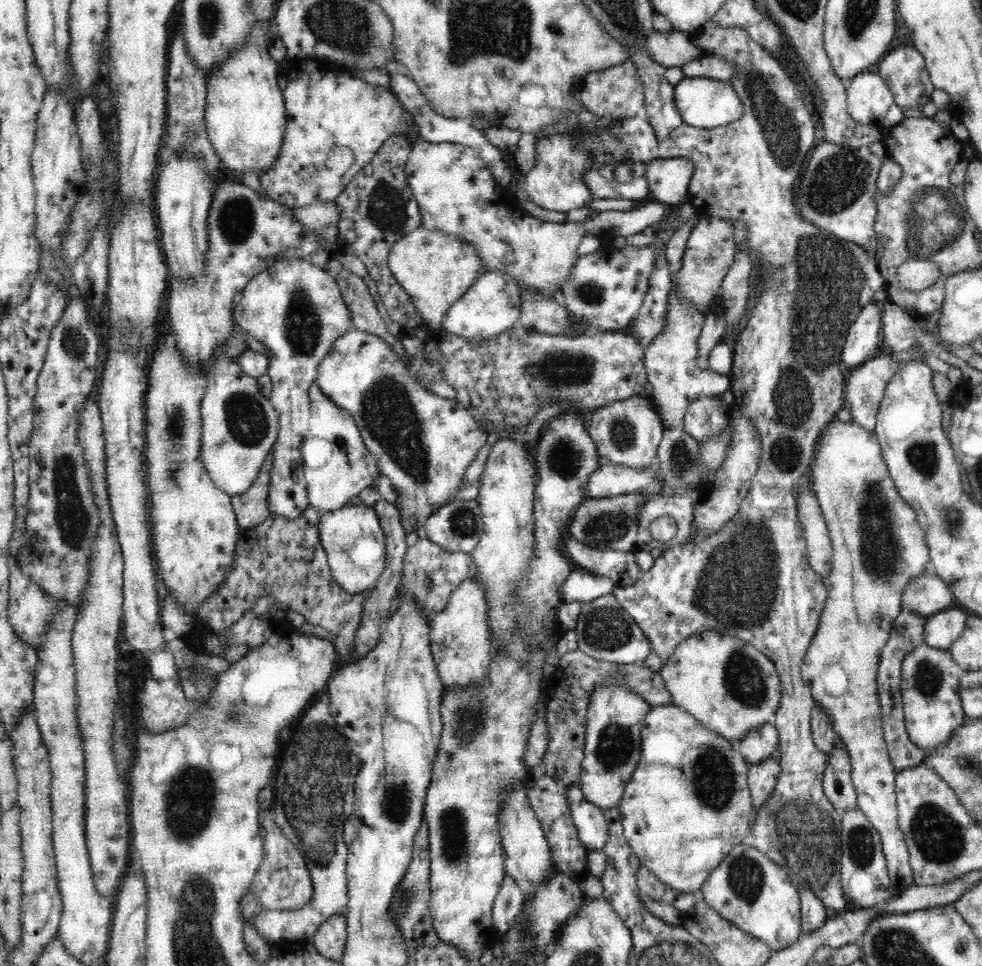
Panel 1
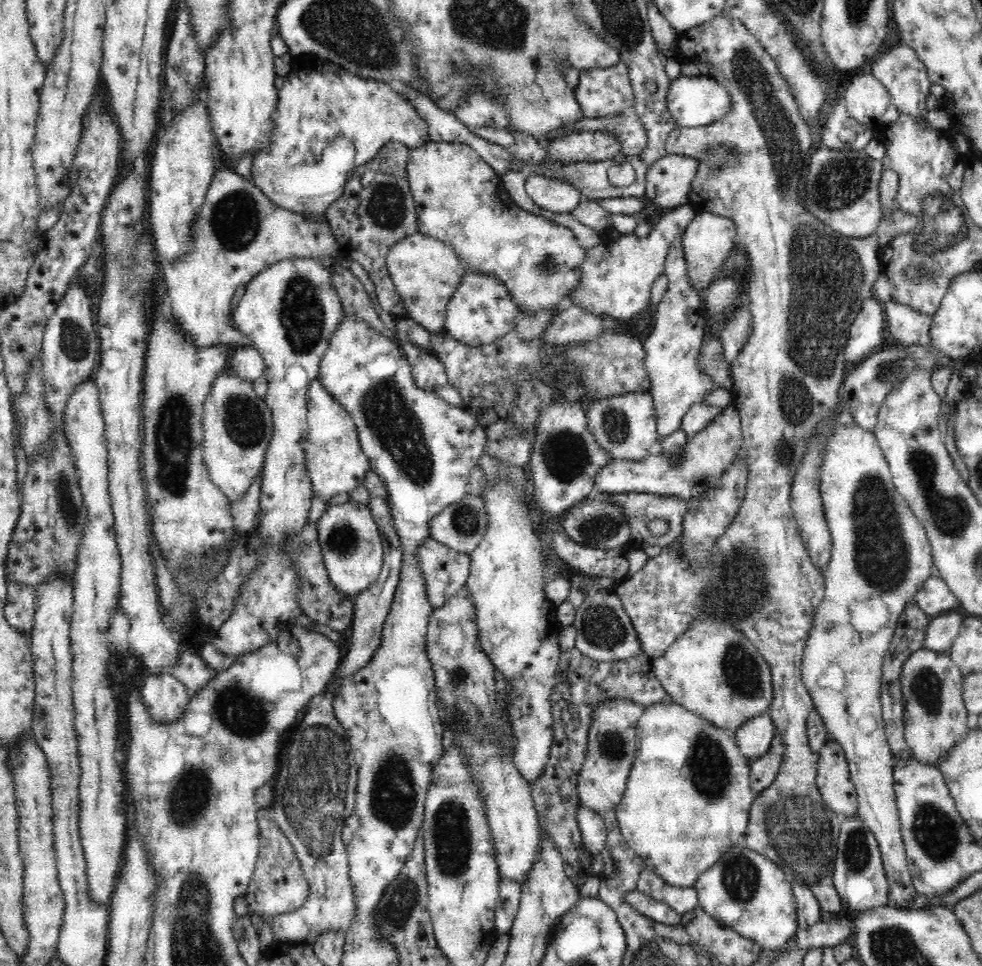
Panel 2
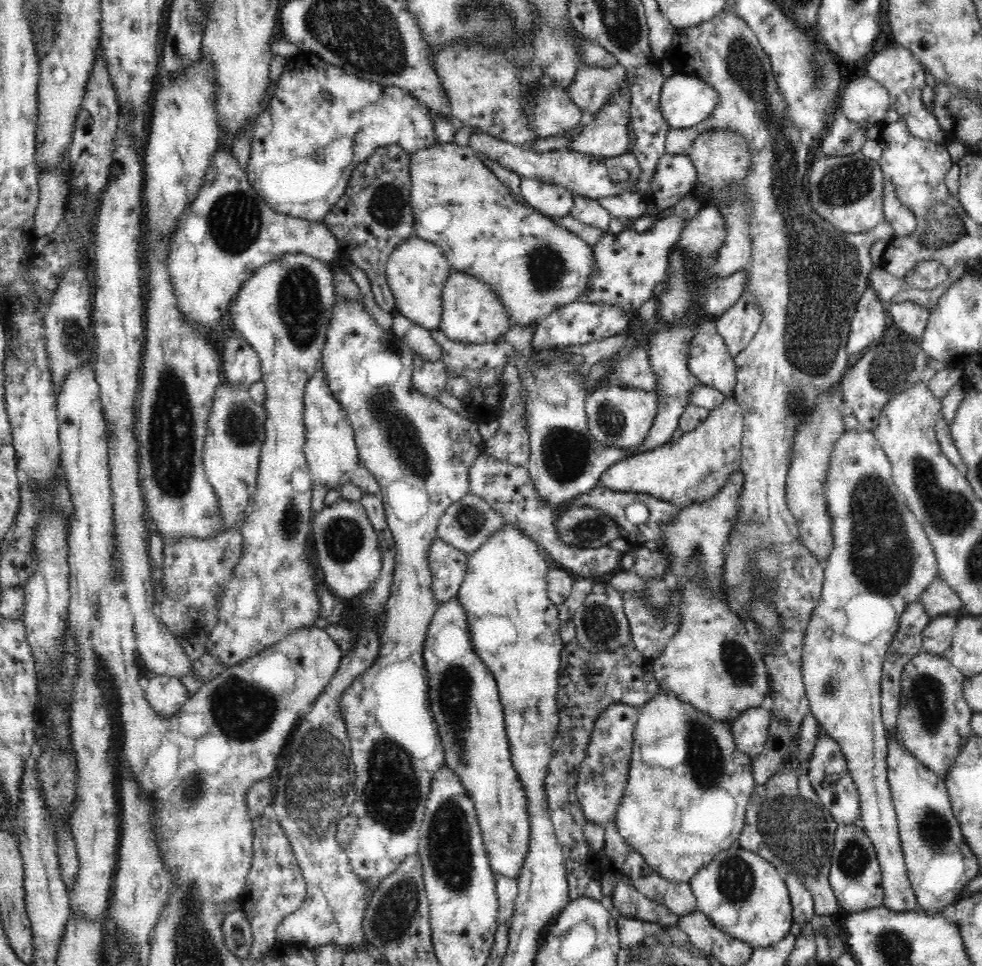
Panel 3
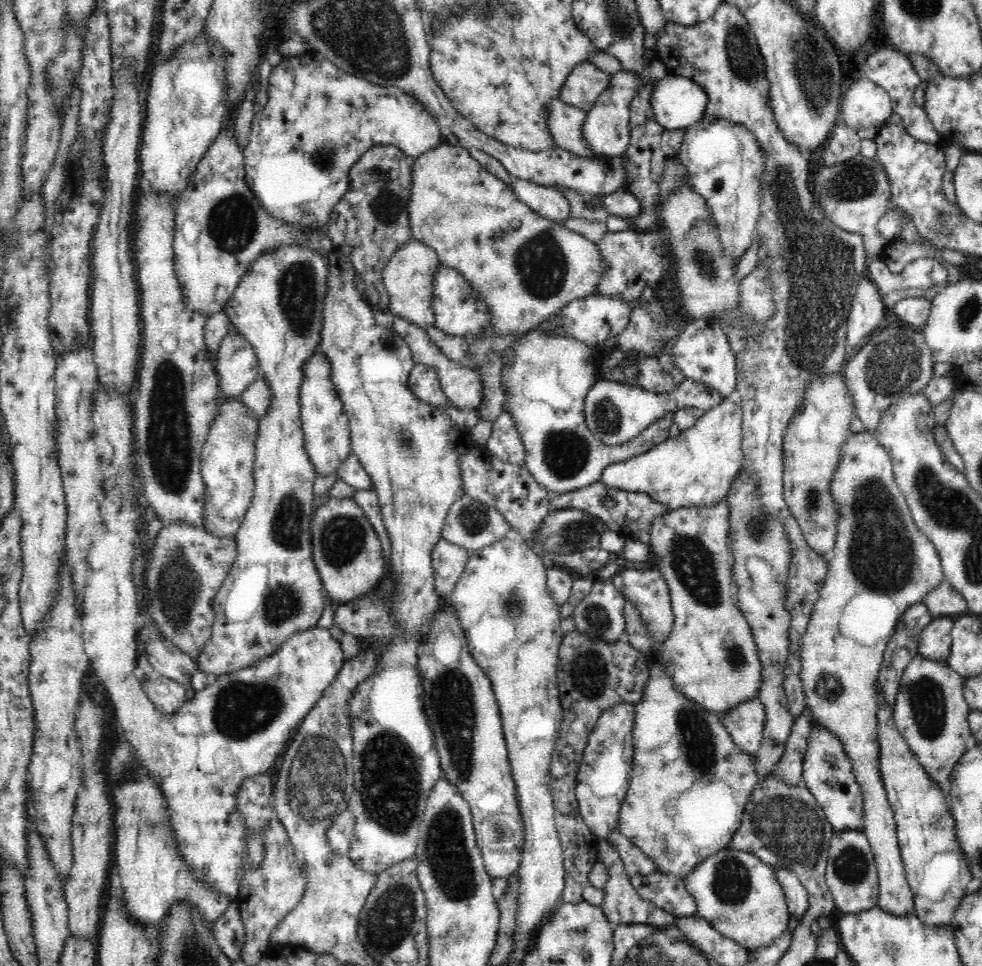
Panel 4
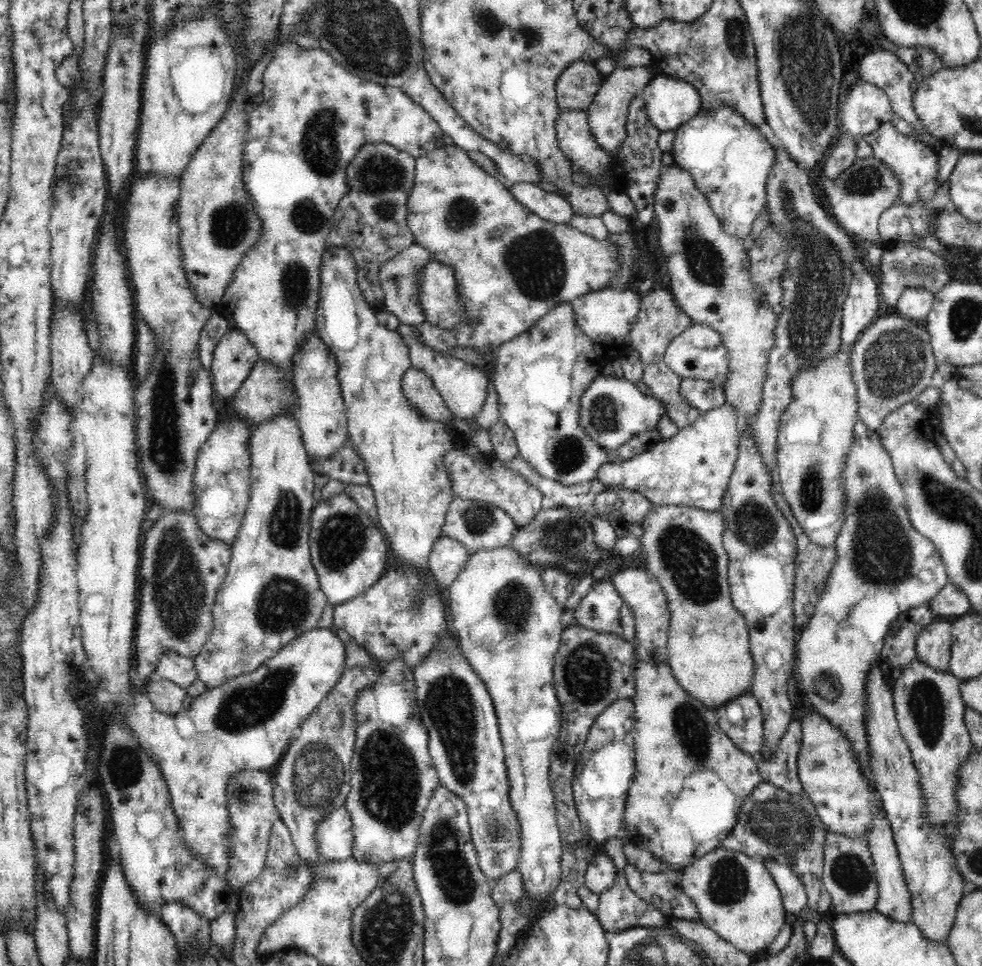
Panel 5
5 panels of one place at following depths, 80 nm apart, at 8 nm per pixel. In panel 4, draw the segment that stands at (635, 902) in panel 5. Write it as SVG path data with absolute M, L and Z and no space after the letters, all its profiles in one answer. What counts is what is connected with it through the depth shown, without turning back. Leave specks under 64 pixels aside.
M599 838L597 840L597 857L600 861L608 863L609 879L603 888L604 900L601 904L604 916L609 920L612 926L620 924L648 924L654 927L674 926L676 916L670 914L666 910L662 910L652 901L642 898L638 891L633 887L631 878L626 873L626 867L618 855L618 849L614 845L610 845L607 838Z

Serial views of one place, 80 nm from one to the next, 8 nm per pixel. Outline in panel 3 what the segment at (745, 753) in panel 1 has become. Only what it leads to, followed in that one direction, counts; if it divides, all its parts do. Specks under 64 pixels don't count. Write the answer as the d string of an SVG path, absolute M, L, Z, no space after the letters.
M755 706L744 709L730 724L738 750L755 758L766 744L771 711Z

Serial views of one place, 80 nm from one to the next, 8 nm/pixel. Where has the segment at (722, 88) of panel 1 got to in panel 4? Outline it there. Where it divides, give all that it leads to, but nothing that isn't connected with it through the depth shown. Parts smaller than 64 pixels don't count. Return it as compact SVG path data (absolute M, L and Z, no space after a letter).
M668 73L655 82L651 107L656 122L669 130L684 130L704 120L708 95L693 80Z

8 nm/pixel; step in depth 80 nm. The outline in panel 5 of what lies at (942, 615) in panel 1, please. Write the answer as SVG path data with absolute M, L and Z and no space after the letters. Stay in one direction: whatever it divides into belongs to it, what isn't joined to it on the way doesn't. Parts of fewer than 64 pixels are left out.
M950 621L931 622L925 626L916 639L917 659L934 670L948 671L953 642L951 628Z

